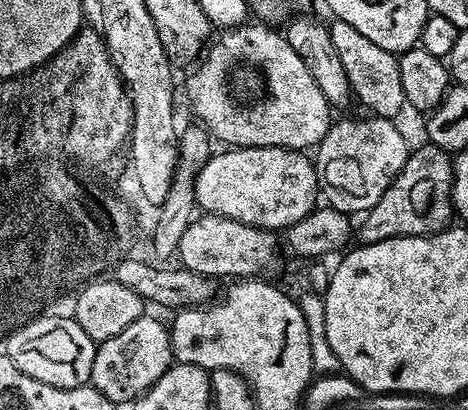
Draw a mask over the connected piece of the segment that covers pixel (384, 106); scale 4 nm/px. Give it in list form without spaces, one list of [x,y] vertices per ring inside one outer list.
[[[334,18],[328,24],[331,42],[343,61],[343,69],[347,69],[349,89],[354,100],[357,99],[366,107],[366,112],[379,118],[396,120],[401,110],[406,110],[403,80],[399,77],[399,58],[394,52],[379,49],[375,41],[363,37],[355,25],[347,25],[347,21]]]

